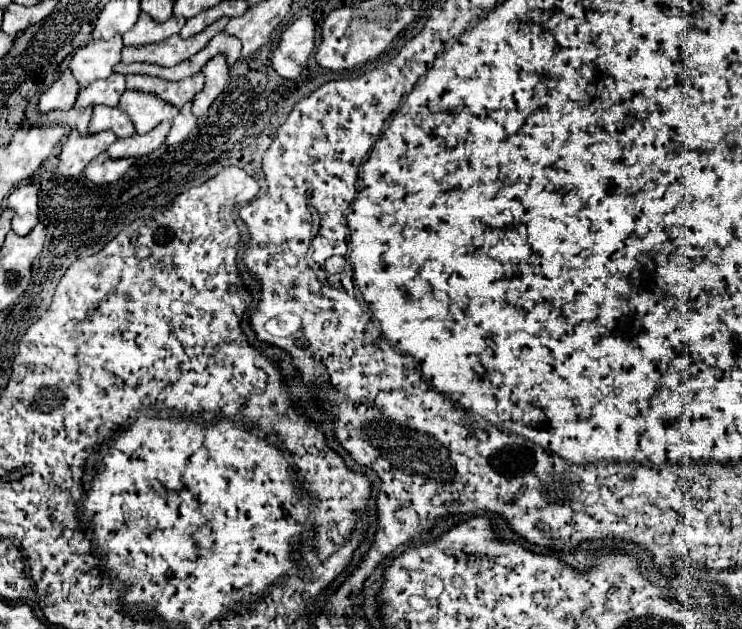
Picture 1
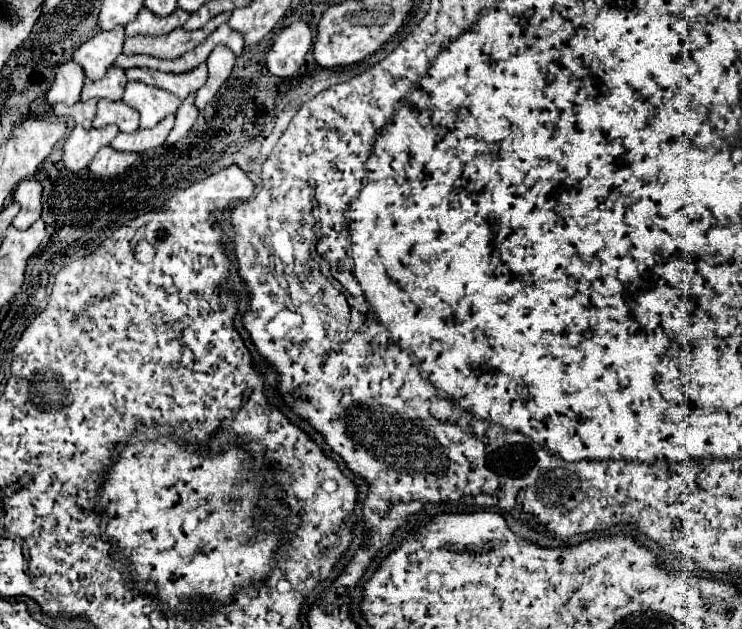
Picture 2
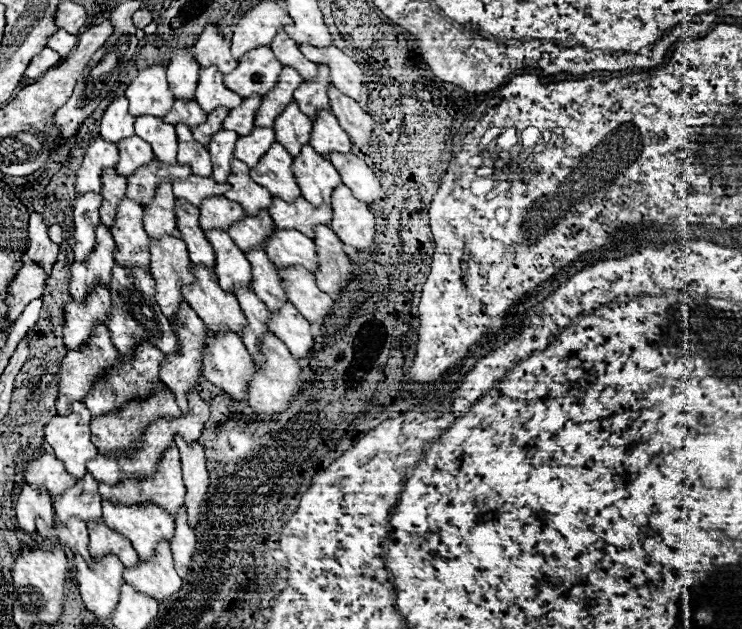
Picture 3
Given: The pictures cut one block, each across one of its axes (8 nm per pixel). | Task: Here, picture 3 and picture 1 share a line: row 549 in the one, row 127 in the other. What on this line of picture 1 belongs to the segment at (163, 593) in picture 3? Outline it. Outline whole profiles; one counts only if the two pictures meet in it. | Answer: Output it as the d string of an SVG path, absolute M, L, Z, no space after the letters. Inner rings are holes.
M162 122L148 134L134 134L124 140L116 140L106 152L110 158L136 158L136 156L148 156L154 152L164 140L170 130L170 122Z

